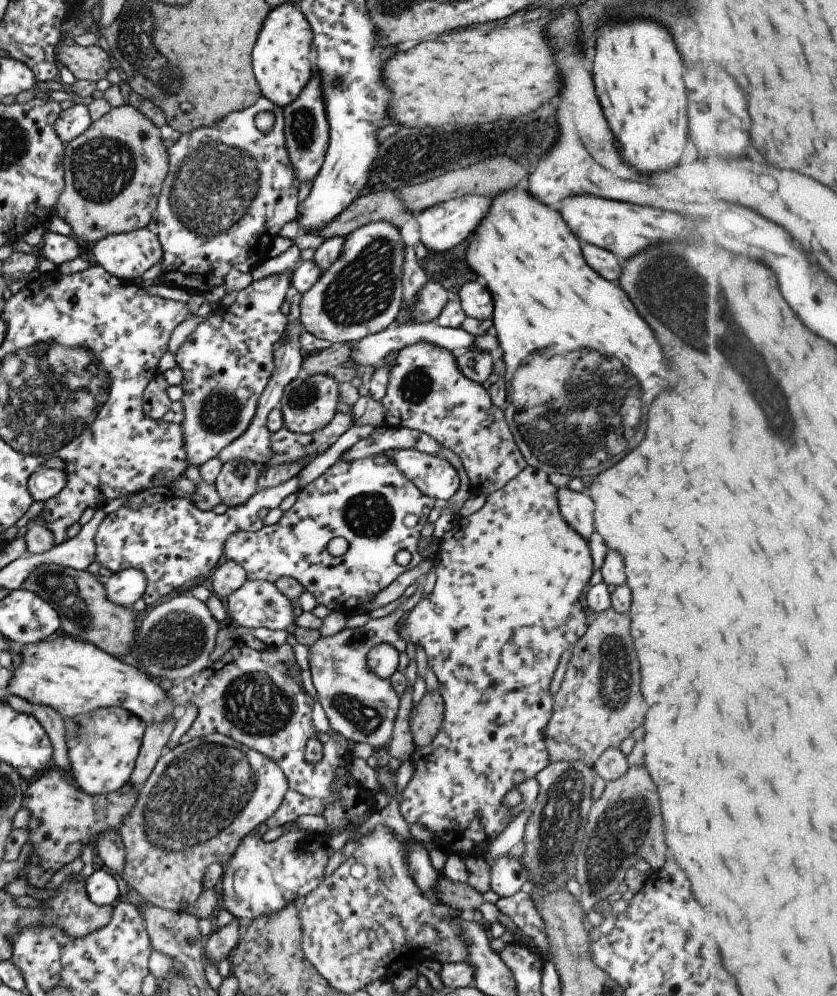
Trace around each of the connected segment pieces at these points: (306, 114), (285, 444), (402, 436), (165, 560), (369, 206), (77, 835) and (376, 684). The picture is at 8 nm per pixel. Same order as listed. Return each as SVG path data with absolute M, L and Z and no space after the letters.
M311 69L311 78L303 86L303 90L295 96L290 104L282 107L284 120L285 150L289 154L291 168L299 182L311 182L319 170L329 142L329 126L325 118L323 96L321 96L321 80L317 72Z
M337 403L335 414L323 428L311 432L311 434L298 434L291 432L283 426L277 432L269 434L269 464L266 467L275 468L281 464L297 462L303 458L303 462L309 464L317 454L325 452L331 444L337 442L337 438L353 426L351 407L347 404Z
M375 427L367 438L358 440L342 451L341 458L357 458L384 454L394 449L413 449L427 454L439 454L440 444L431 436L407 427Z
M297 475L290 478L285 484L267 488L263 492L252 494L243 504L229 507L223 514L217 515L213 511L201 511L185 498L165 498L159 500L155 504L147 504L147 506L139 506L139 508L131 508L131 506L120 506L116 511L107 513L101 524L95 531L93 542L95 544L95 562L103 568L107 568L112 573L132 568L139 570L145 577L145 604L147 606L155 606L161 598L165 598L167 594L171 594L173 590L185 586L187 582L209 574L220 561L223 555L223 542L235 534L235 532L255 532L263 526L261 520L257 518L257 512L261 508L277 508L279 503L285 496L295 493L299 488L299 480Z
M397 189L377 191L353 199L339 216L327 222L323 230L315 230L314 234L324 239L344 237L357 227L379 221L387 222L399 231L411 216L411 210L401 204Z
M54 766L43 770L33 780L24 783L21 808L30 813L25 826L32 852L25 859L18 878L24 879L32 888L45 890L45 884L53 878L55 872L81 856L82 846L95 846L97 834L119 828L121 820L131 812L137 800L138 788L129 786L129 782L108 794L87 794L71 781L59 768Z
M410 600L398 602L395 610L384 617L370 619L357 628L346 628L335 636L320 636L311 644L307 654L308 669L317 702L325 713L331 730L348 741L366 743L371 748L385 748L393 732L393 721L398 709L398 695L389 679L377 678L367 670L367 651L376 644L397 641L396 626L414 605Z

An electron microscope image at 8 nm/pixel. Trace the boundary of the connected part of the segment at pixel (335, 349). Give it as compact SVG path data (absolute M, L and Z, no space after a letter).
M331 343L329 348L320 350L319 352L313 352L309 354L303 354L301 358L301 369L299 374L303 375L316 375L316 374L329 374L336 366L341 364L347 365L351 357L351 346L349 343Z

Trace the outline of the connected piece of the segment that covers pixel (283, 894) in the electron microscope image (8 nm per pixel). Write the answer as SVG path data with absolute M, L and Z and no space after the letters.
M297 826L287 828L277 840L273 840L272 842L264 842L255 831L246 834L239 841L228 863L222 868L223 874L218 885L221 908L227 910L237 920L250 922L259 916L279 912L287 902L300 901L306 894L315 890L324 878L323 870L325 870L325 865L329 858L327 856L325 840L325 832L309 832L301 830Z

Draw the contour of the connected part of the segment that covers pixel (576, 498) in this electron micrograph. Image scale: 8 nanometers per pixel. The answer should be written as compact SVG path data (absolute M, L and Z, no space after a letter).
M565 486L565 488L556 489L556 502L567 526L571 526L585 542L588 542L589 535L594 531L593 500L587 493L573 492L571 488Z

